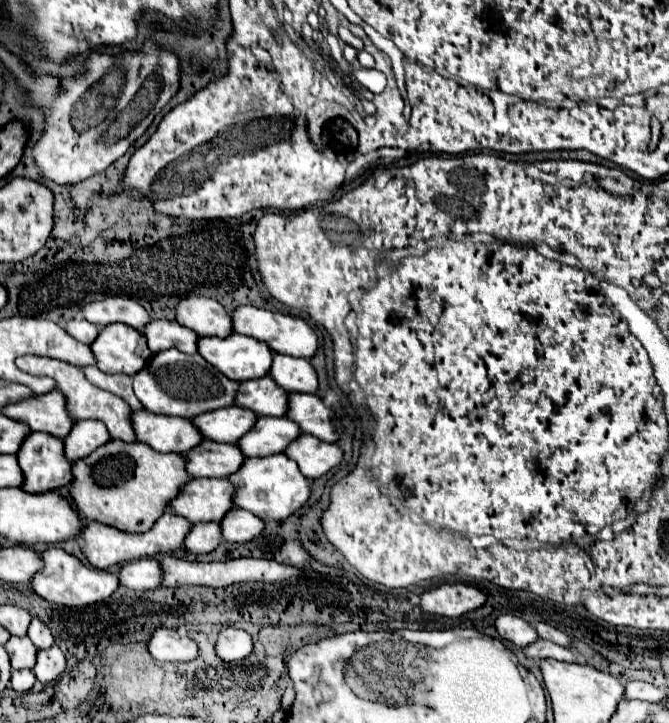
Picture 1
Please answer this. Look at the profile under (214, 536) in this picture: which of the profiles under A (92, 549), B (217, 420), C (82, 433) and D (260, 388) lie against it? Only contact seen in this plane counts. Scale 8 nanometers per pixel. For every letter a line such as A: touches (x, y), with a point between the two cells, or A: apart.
A: touches (186, 536)
B: apart
C: apart
D: apart

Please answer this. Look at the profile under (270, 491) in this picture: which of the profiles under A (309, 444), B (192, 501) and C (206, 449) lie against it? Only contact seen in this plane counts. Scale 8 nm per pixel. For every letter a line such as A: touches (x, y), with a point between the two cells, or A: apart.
A: touches (298, 466)
B: touches (234, 491)
C: touches (239, 468)

